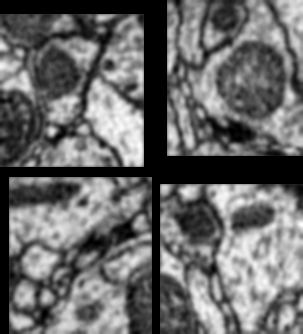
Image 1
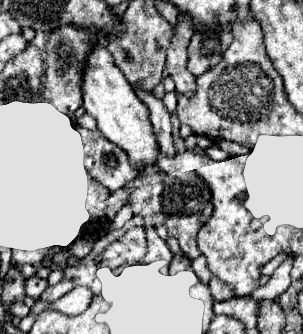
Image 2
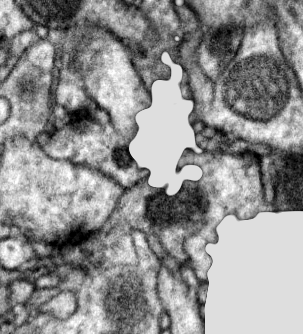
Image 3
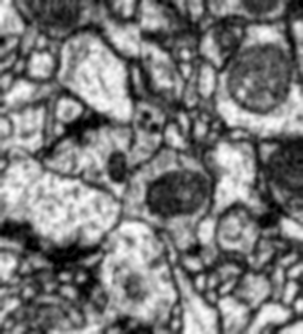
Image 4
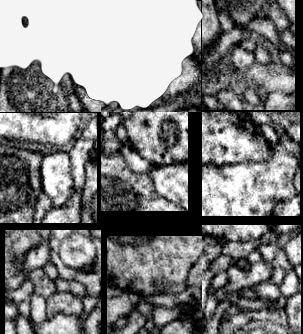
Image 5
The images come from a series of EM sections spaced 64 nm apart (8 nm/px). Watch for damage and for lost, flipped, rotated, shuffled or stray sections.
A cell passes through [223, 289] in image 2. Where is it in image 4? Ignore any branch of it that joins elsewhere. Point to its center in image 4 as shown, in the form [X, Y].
[230, 270]

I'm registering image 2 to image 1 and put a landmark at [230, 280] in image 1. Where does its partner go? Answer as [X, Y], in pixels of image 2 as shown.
[217, 254]

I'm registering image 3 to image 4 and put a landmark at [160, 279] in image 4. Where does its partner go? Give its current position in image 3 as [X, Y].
[151, 291]

